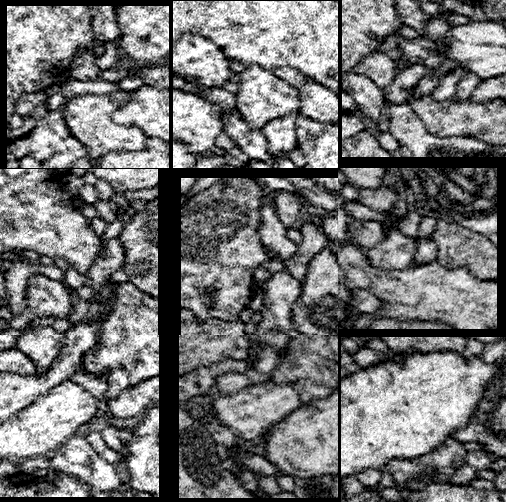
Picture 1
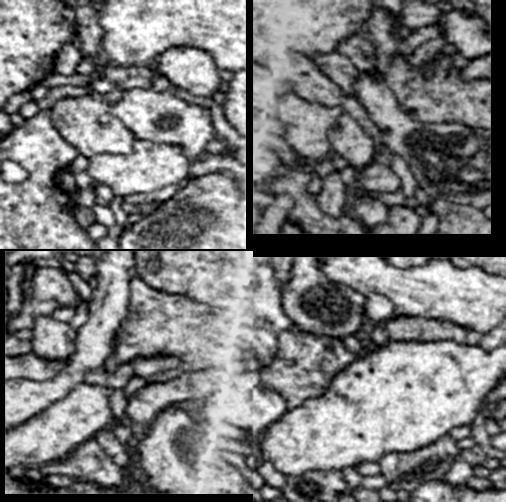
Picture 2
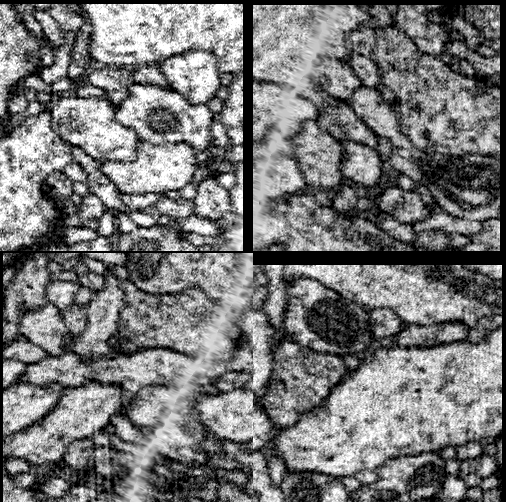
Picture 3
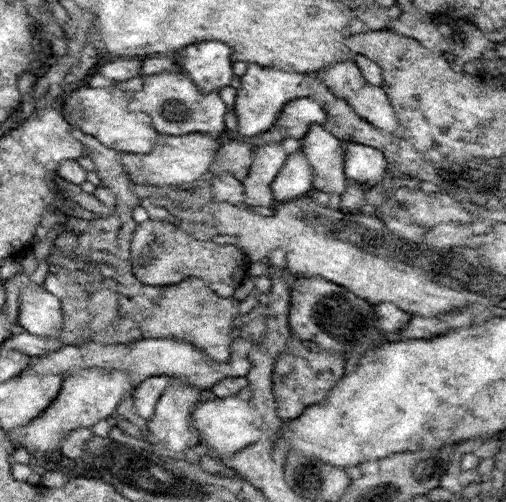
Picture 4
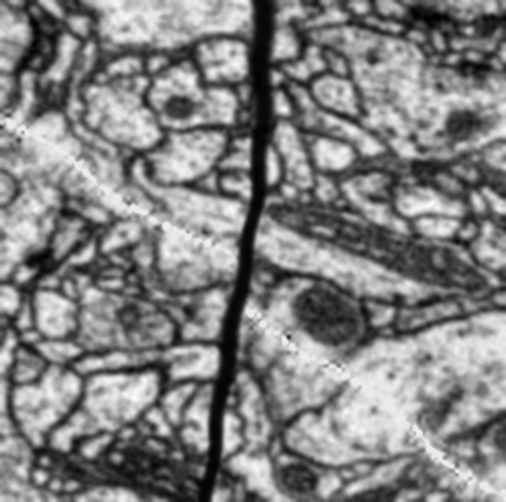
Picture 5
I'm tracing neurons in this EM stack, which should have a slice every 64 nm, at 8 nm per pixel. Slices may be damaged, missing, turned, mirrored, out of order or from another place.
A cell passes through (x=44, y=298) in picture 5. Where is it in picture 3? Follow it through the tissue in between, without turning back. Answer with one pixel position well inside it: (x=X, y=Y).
(x=45, y=328)

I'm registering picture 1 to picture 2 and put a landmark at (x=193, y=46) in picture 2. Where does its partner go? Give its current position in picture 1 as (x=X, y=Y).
(x=206, y=39)

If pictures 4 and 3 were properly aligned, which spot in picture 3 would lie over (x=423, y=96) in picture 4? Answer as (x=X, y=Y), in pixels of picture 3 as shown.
(x=419, y=94)

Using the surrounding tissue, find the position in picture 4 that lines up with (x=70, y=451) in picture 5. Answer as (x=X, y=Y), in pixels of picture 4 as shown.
(x=48, y=445)

